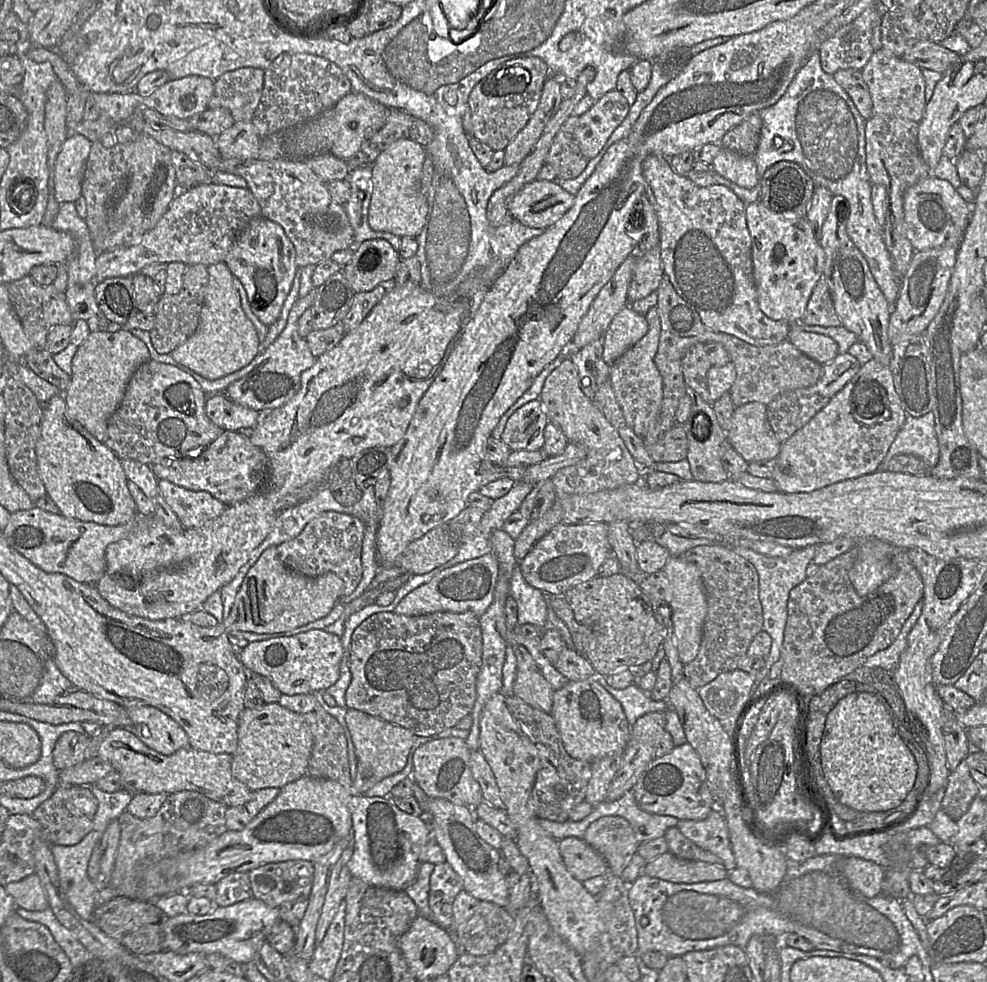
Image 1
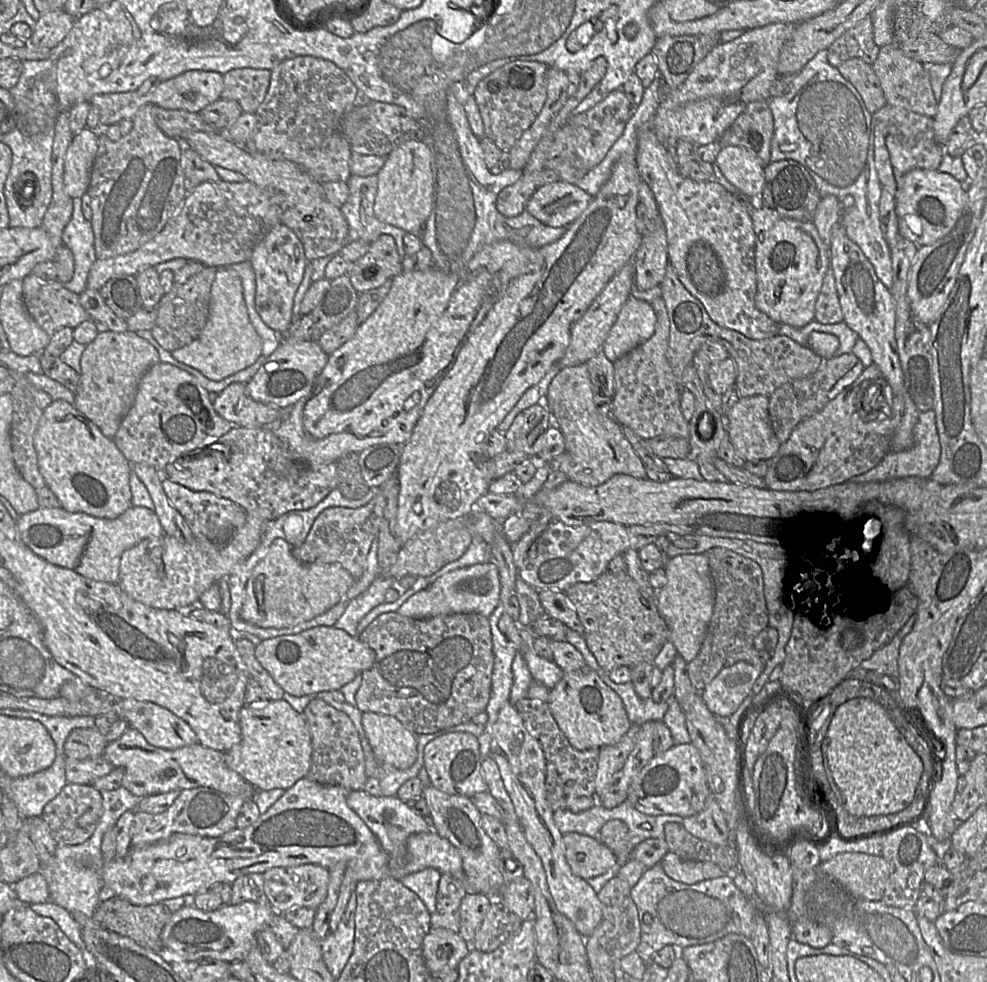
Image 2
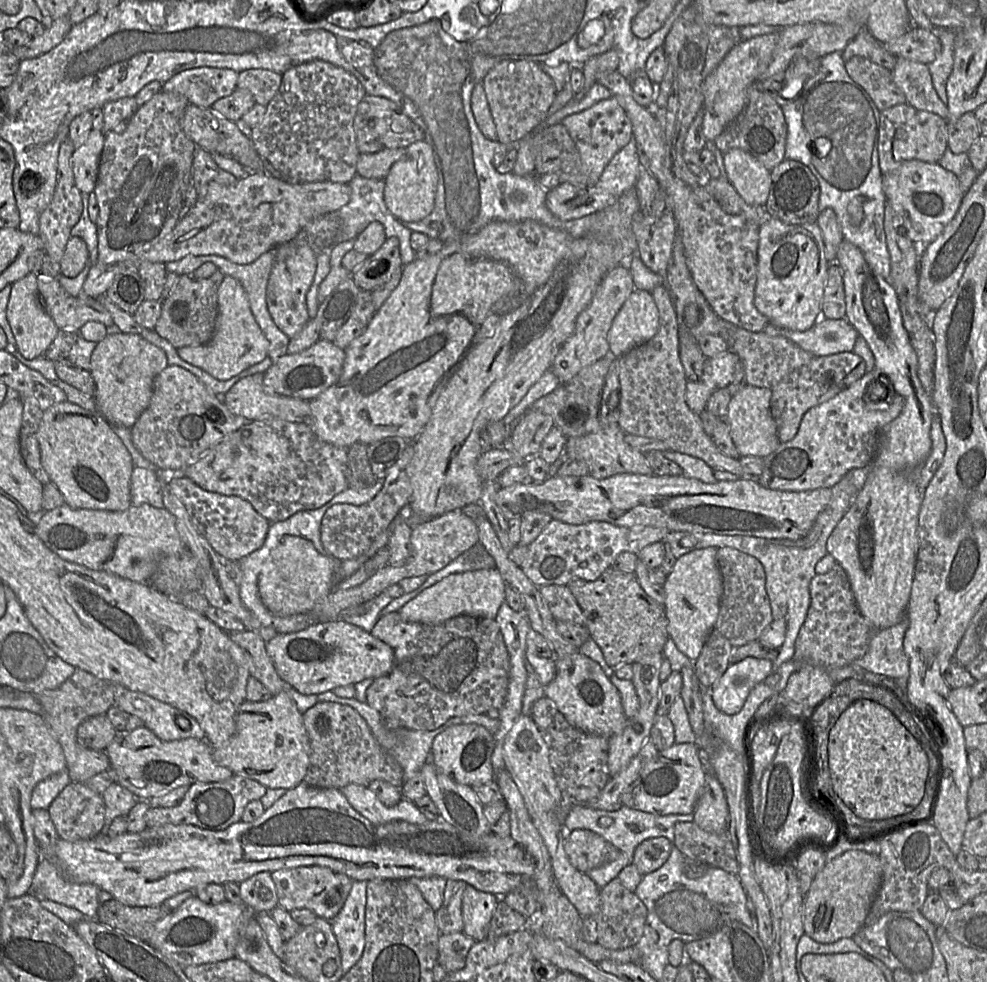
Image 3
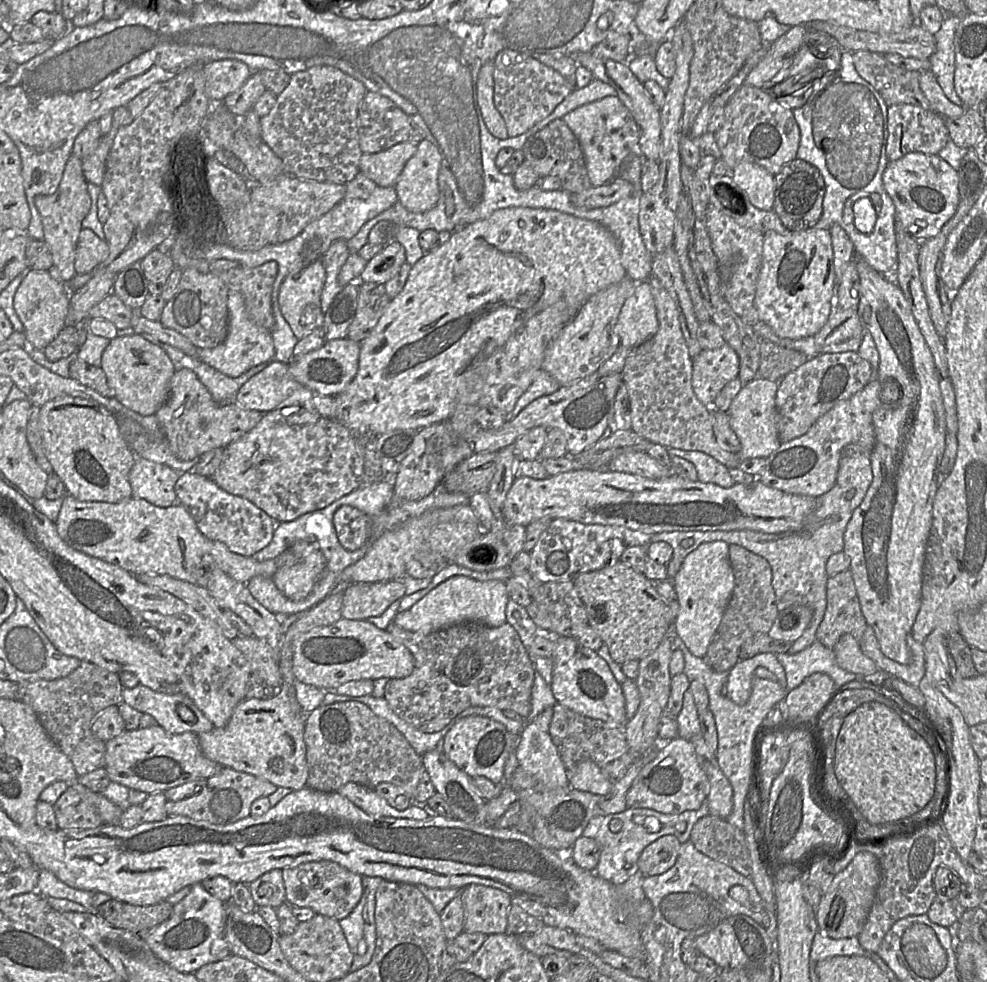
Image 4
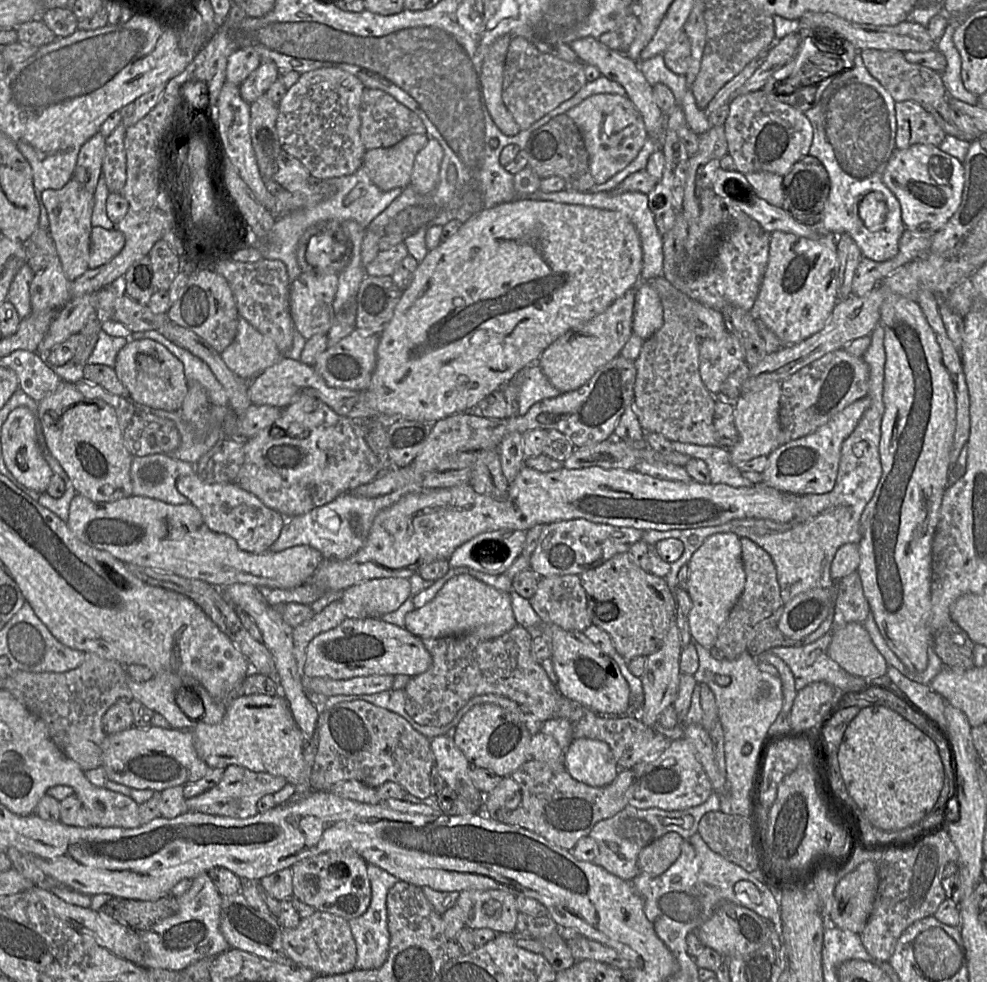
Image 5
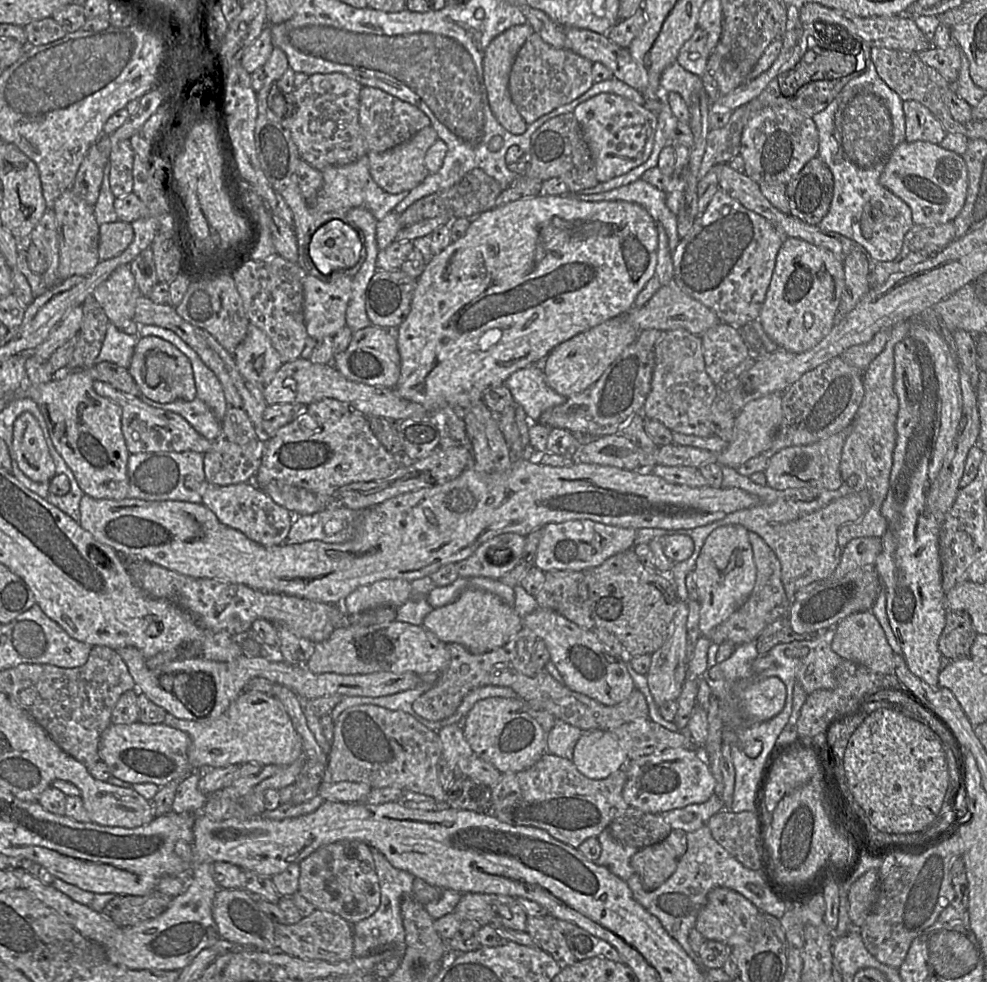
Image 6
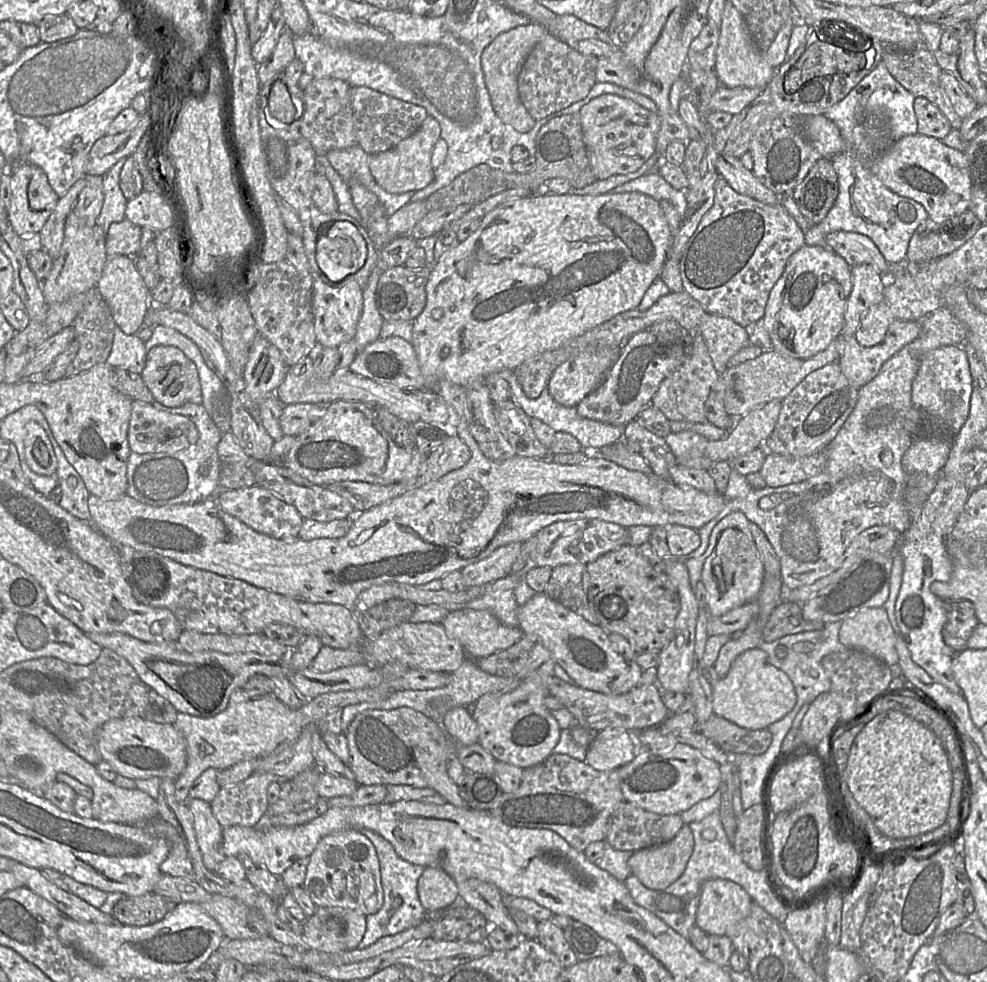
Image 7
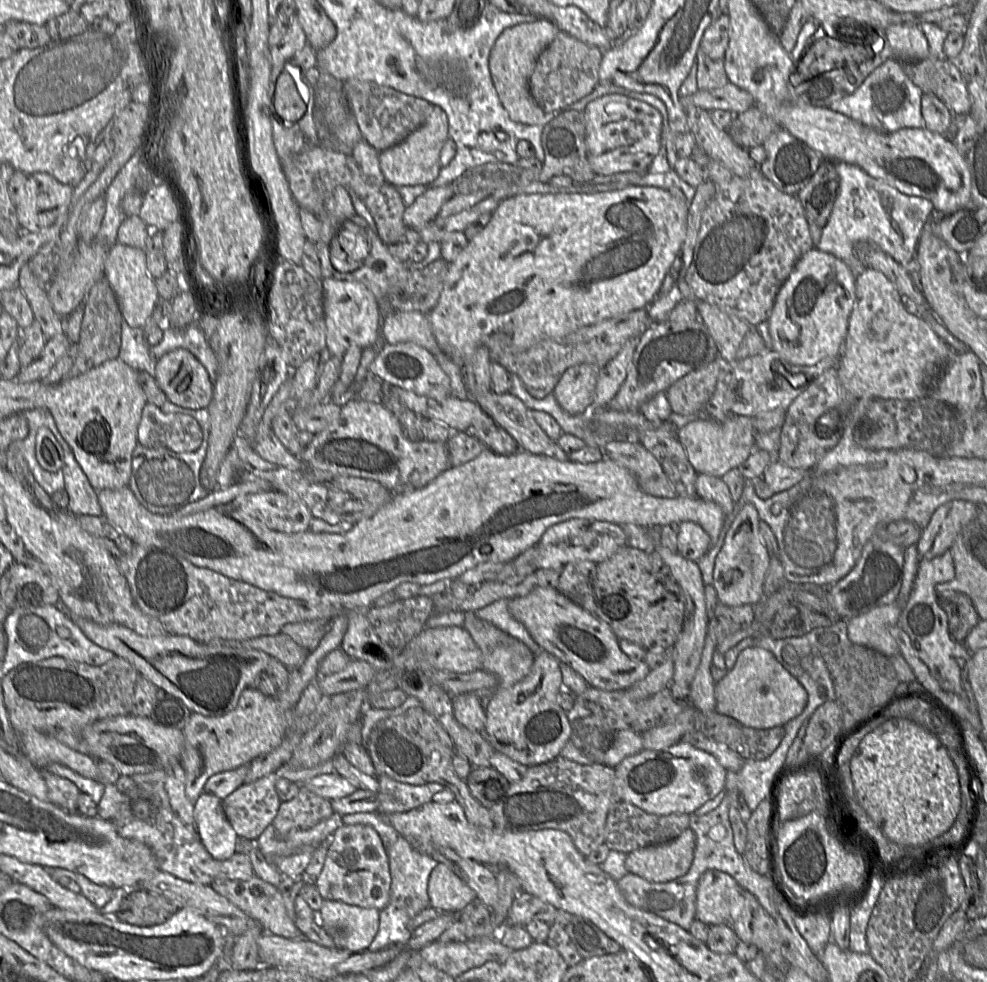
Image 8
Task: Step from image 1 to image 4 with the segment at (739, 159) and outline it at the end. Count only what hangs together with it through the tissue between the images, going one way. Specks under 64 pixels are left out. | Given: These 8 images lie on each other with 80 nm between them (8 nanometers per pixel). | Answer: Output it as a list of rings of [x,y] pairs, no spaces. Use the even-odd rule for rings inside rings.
[[[741,162],[732,168],[732,177],[755,207],[772,210],[775,200],[775,175],[757,164]]]

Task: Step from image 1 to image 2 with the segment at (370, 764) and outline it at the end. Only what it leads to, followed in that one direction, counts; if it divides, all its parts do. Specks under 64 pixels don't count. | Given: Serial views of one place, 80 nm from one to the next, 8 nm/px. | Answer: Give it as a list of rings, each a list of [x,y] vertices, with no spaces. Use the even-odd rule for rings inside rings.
[[[362,712],[362,726],[381,765],[409,768],[417,758],[417,735],[390,715]]]

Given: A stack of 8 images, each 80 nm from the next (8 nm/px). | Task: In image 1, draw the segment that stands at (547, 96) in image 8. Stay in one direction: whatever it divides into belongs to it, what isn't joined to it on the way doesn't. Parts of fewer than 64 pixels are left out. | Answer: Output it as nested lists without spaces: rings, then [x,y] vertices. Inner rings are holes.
[[[528,57],[507,61],[479,81],[471,91],[468,99],[472,138],[487,144],[494,151],[504,151],[507,145],[526,126],[536,111],[541,99],[544,83],[549,76],[549,67],[542,59]]]

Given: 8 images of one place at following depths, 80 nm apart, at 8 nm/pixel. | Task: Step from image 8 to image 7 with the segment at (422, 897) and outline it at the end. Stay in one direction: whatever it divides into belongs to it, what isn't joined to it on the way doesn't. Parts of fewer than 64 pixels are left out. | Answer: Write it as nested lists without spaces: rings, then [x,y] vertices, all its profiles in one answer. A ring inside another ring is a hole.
[[[362,830],[375,846],[380,864],[381,884],[384,893],[384,901],[381,909],[366,917],[366,931],[358,945],[358,949],[365,949],[373,945],[383,937],[393,936],[404,932],[417,925],[422,920],[431,920],[444,910],[427,910],[422,907],[418,893],[417,884],[425,867],[412,864],[402,859],[395,851],[394,847],[378,833],[371,830]]]

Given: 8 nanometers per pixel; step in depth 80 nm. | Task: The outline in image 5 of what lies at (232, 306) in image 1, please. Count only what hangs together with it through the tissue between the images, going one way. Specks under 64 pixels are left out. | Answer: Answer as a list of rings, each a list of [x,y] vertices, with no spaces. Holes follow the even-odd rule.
[[[240,315],[234,340],[219,355],[226,366],[243,379],[256,377],[282,357],[275,343]]]

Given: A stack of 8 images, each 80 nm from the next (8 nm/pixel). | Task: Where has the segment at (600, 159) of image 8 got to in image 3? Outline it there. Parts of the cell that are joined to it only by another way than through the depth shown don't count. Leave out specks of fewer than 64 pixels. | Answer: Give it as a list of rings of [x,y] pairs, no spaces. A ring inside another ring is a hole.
[[[614,96],[567,116],[561,122],[574,140],[585,167],[588,186],[595,186],[612,158],[633,139],[633,127],[625,109]]]

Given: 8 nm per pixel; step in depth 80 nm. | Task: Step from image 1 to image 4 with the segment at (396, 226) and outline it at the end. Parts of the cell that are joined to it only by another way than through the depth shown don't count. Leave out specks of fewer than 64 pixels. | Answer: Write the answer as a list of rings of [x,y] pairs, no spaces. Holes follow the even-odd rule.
[[[427,139],[420,141],[417,146],[417,151],[406,162],[394,185],[398,201],[408,211],[421,213],[435,206],[439,197],[438,175],[440,167],[441,154],[437,146]]]

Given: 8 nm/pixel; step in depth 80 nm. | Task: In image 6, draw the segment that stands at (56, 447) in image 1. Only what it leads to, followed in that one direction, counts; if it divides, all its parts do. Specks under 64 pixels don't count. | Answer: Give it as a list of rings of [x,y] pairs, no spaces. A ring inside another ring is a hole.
[[[94,369],[72,371],[64,377],[39,384],[24,384],[15,396],[24,396],[36,402],[49,431],[50,438],[57,452],[62,456],[72,471],[83,493],[94,499],[122,500],[129,497],[128,459],[130,453],[126,447],[121,428],[121,407],[94,390]]]

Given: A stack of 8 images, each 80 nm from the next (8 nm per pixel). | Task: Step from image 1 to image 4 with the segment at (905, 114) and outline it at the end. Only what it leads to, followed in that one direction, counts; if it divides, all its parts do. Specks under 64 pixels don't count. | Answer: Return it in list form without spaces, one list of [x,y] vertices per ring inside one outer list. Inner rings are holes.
[[[931,70],[920,72],[920,88],[929,101],[930,110],[946,119],[959,117],[969,109],[947,98]]]

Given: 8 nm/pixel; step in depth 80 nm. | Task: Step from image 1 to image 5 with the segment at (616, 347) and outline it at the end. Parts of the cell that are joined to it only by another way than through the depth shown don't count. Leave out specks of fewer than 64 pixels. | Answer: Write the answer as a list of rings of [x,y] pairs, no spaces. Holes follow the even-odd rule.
[[[639,281],[633,307],[633,334],[644,341],[651,338],[663,325],[661,299],[650,282]]]

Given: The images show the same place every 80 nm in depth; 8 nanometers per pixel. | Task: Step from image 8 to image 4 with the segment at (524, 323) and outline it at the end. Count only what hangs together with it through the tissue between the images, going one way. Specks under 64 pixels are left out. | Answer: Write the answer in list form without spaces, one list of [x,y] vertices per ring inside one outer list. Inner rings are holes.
[[[504,208],[494,211],[488,218],[458,228],[444,244],[426,252],[412,265],[402,291],[390,300],[369,336],[360,342],[357,374],[341,394],[334,396],[337,400],[337,419],[332,420],[342,423],[352,432],[371,431],[379,436],[392,430],[423,429],[446,421],[461,405],[461,396],[467,393],[467,377],[476,372],[486,357],[502,348],[528,319],[558,301],[579,310],[593,294],[620,282],[625,276],[627,272],[622,265],[619,243],[607,228],[598,222],[557,210]]]

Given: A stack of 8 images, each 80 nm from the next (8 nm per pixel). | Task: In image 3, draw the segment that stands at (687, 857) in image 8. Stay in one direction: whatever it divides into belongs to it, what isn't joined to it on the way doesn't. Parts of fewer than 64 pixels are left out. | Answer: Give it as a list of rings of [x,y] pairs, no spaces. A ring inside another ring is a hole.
[[[665,837],[650,838],[640,843],[632,863],[643,876],[659,869],[669,858],[673,844]]]

